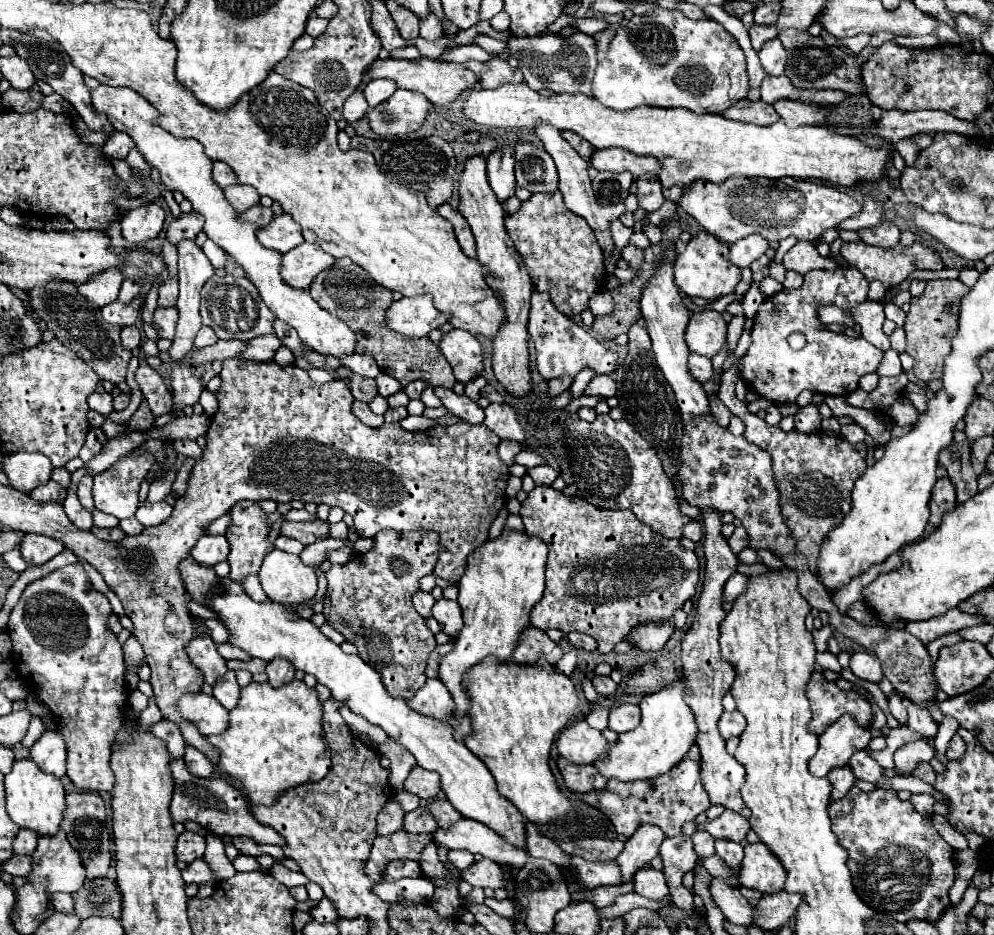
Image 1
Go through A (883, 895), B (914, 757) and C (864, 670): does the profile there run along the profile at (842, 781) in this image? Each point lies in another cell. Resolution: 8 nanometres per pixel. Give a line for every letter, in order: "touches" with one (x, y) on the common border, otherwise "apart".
A: touches (844, 796)
B: apart
C: apart

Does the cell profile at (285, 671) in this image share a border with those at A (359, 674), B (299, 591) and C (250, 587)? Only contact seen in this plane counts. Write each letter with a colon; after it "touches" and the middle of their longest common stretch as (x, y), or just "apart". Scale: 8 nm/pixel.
A: touches (286, 659)
B: apart
C: apart

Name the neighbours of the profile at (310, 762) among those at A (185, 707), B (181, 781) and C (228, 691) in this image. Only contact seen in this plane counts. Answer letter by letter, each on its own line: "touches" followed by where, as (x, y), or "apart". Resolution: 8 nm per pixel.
A: touches (225, 729)
B: touches (242, 795)
C: touches (238, 700)

